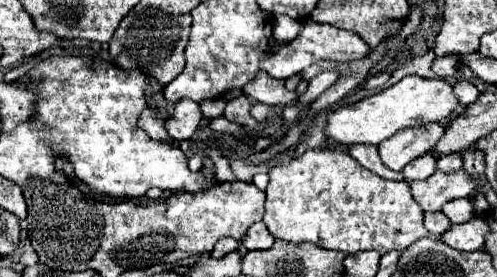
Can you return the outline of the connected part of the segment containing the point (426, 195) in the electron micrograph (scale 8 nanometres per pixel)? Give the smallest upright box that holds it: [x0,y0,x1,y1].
[409,170,475,212]

